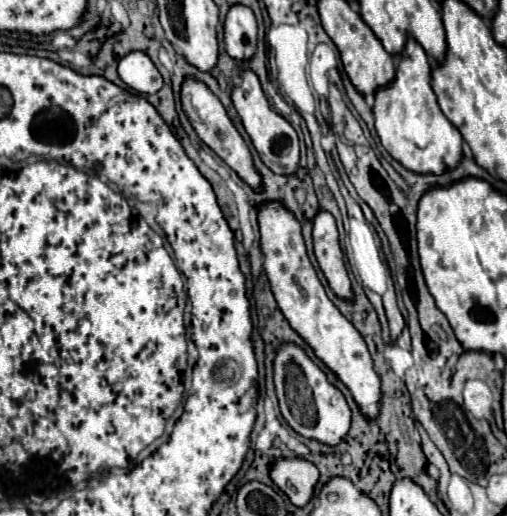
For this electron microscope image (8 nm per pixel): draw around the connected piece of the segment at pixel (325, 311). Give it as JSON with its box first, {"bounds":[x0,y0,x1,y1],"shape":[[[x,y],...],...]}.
{"bounds":[258,205,382,421],"shape":[[[262,205],[258,221],[260,221],[260,247],[264,253],[264,269],[280,311],[288,319],[290,327],[314,349],[316,357],[350,389],[360,413],[368,421],[378,419],[382,405],[380,375],[374,369],[374,361],[370,357],[364,337],[328,299],[308,259],[306,245],[300,233],[300,223],[282,205]]]}

